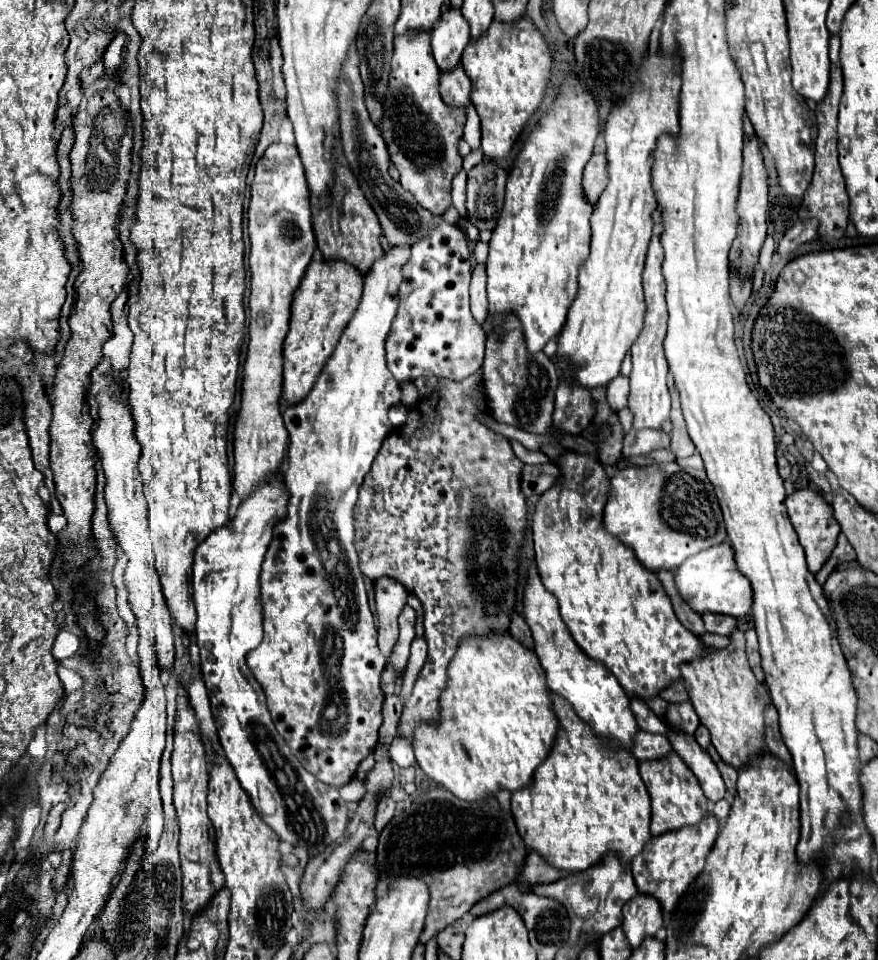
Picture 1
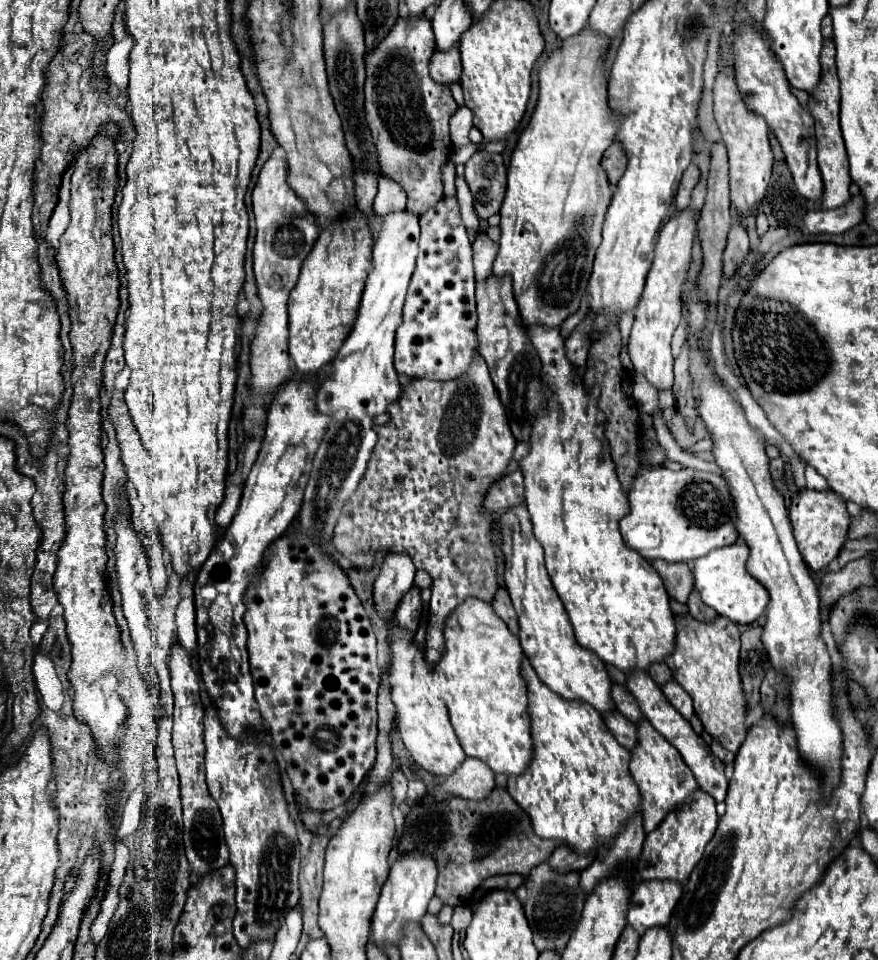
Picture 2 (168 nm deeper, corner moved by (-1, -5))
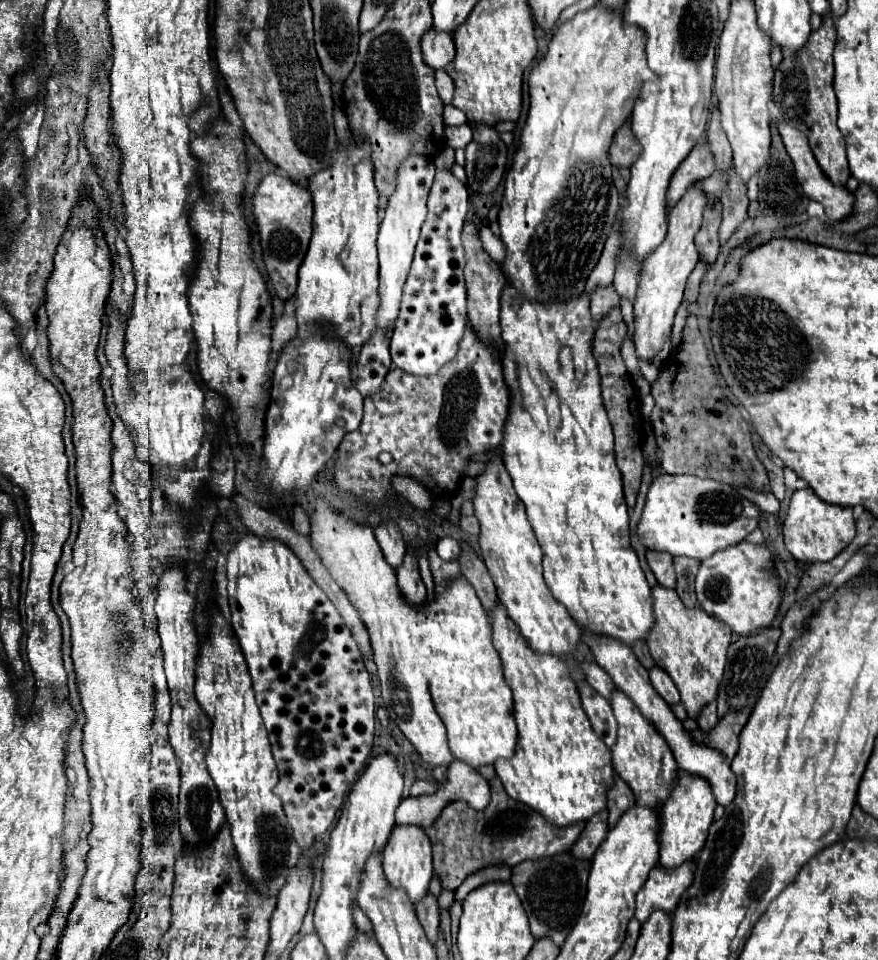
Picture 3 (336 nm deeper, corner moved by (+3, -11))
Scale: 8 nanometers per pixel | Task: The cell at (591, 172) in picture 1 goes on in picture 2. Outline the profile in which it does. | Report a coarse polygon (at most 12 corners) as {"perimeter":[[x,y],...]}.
{"perimeter":[[614,142],[602,156],[602,168],[614,186],[626,168],[626,154]]}

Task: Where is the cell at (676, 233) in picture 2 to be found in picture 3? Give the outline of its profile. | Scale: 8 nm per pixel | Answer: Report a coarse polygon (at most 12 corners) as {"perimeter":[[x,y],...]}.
{"perimeter":[[692,184],[642,262],[636,354],[660,354],[686,280],[706,200]]}

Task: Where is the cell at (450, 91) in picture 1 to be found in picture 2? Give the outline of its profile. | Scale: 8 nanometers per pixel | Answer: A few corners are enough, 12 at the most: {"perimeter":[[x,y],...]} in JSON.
{"perimeter":[[458,48],[434,52],[430,76],[450,88],[460,82],[462,62]]}

